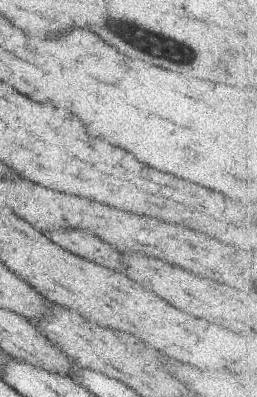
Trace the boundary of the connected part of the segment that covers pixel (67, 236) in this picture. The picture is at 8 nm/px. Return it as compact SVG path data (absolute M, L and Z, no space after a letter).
M59 229L58 231L47 232L45 236L54 243L68 248L70 252L88 258L100 266L108 266L112 270L122 272L124 270L124 262L120 260L120 254L110 248L106 242L102 242L98 236L88 234L86 230Z

